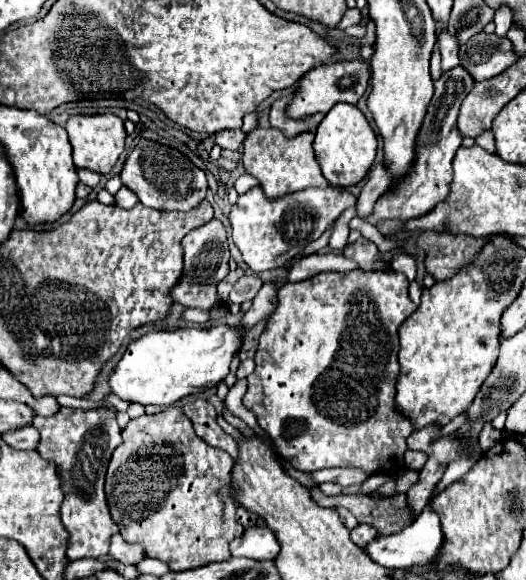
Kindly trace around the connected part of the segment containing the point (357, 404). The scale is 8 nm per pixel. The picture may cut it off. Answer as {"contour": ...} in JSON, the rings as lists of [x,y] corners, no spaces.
{"contour":[[[325,271],[319,273],[311,279],[299,281],[299,283],[285,283],[277,297],[279,297],[279,307],[277,311],[269,317],[261,337],[259,337],[259,347],[255,353],[255,371],[247,377],[249,387],[247,393],[243,397],[243,405],[253,411],[253,415],[257,417],[259,427],[271,437],[271,441],[275,443],[275,449],[281,457],[285,457],[295,469],[299,471],[317,471],[323,467],[351,467],[351,469],[363,469],[367,475],[375,475],[375,473],[389,473],[389,475],[397,475],[399,471],[405,469],[405,461],[403,455],[407,451],[407,437],[415,431],[415,423],[403,415],[401,411],[397,411],[395,407],[395,385],[397,385],[397,377],[399,377],[399,361],[397,361],[397,351],[399,351],[399,337],[397,337],[397,329],[401,327],[401,323],[415,311],[415,303],[409,299],[407,293],[409,287],[409,279],[403,273],[395,273],[395,271],[347,271],[347,273],[339,273],[339,271]]]}

